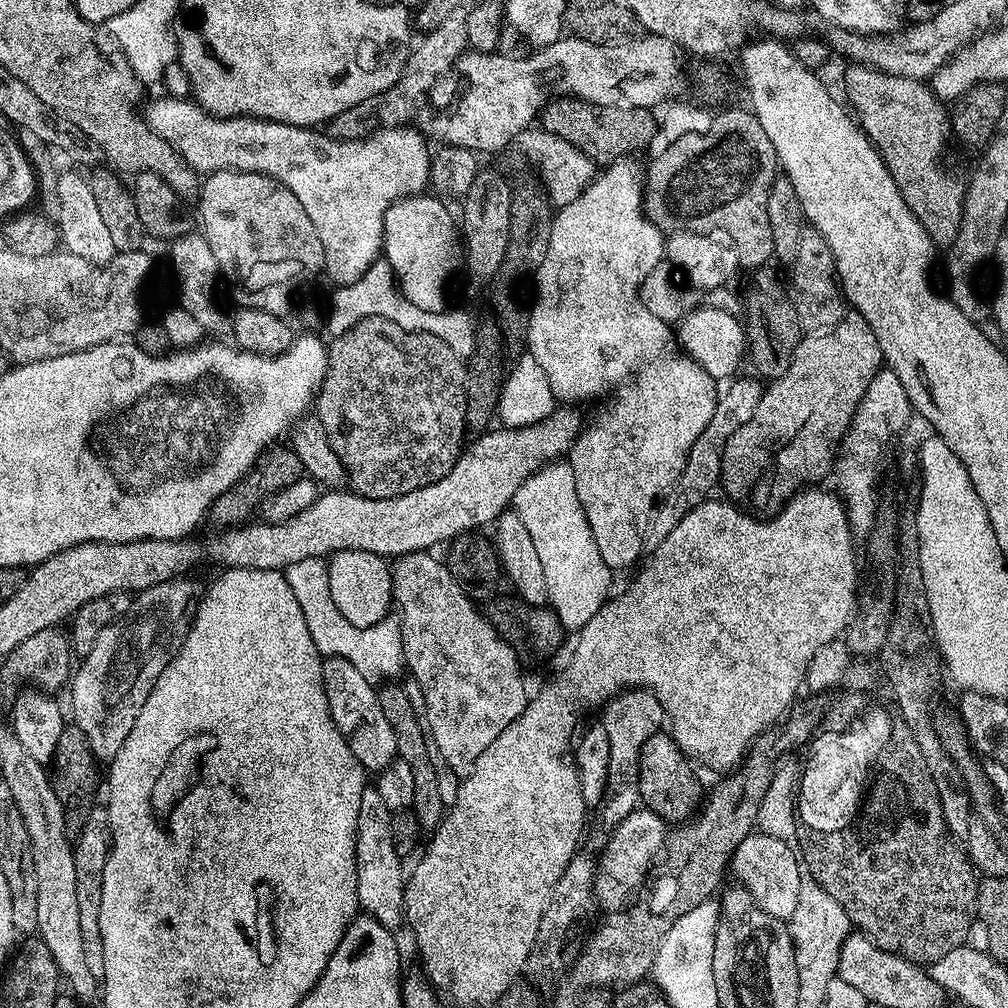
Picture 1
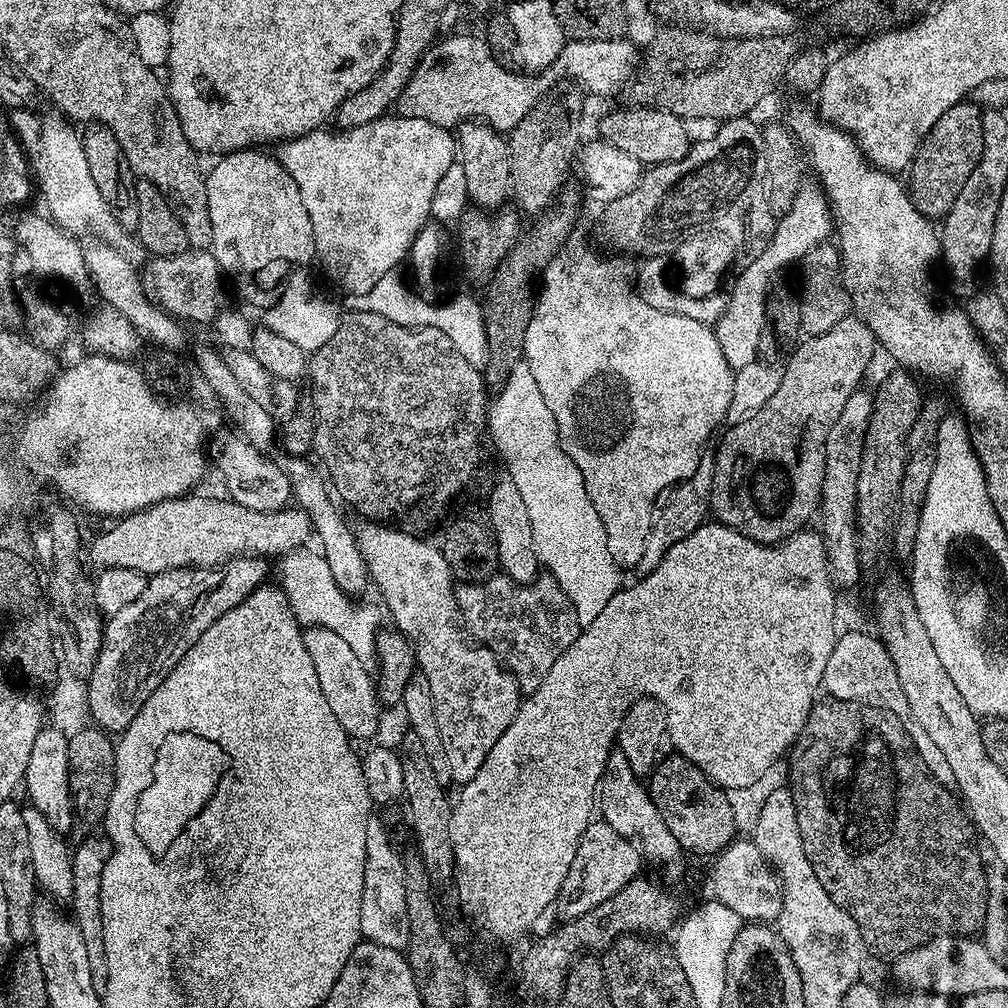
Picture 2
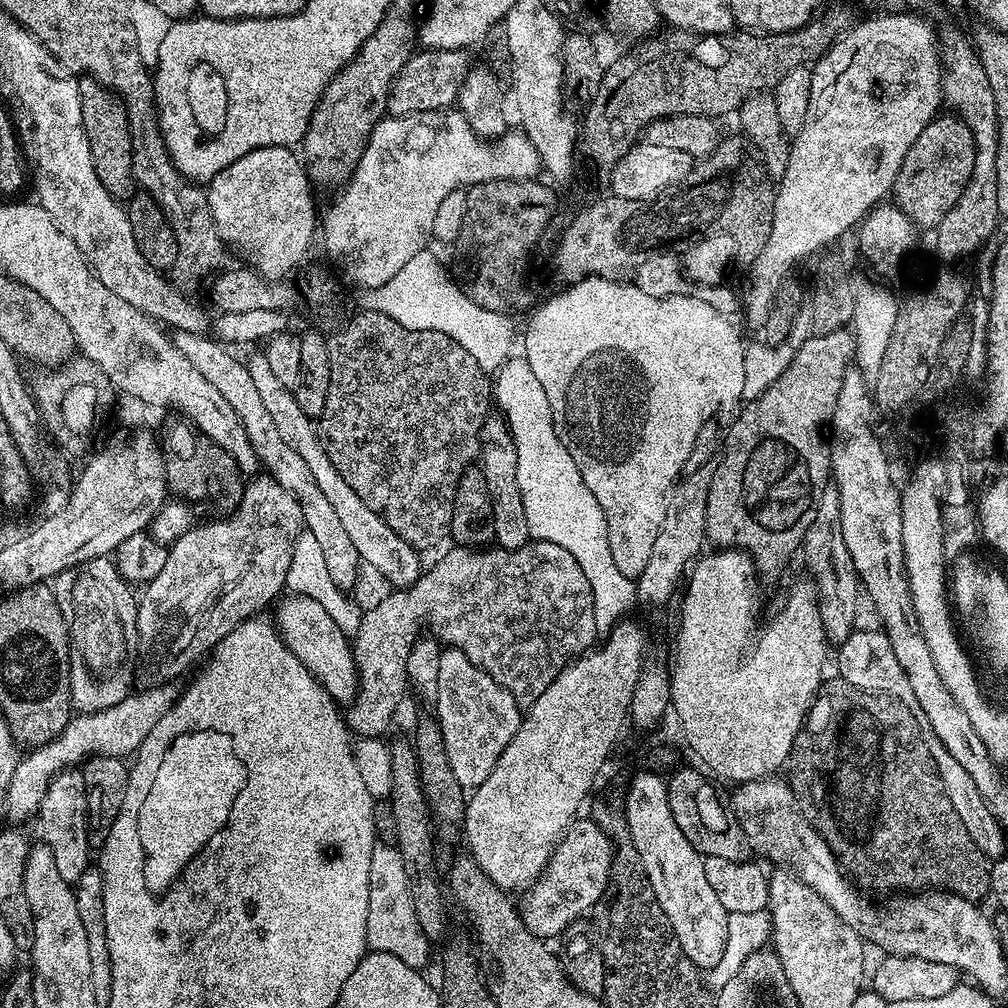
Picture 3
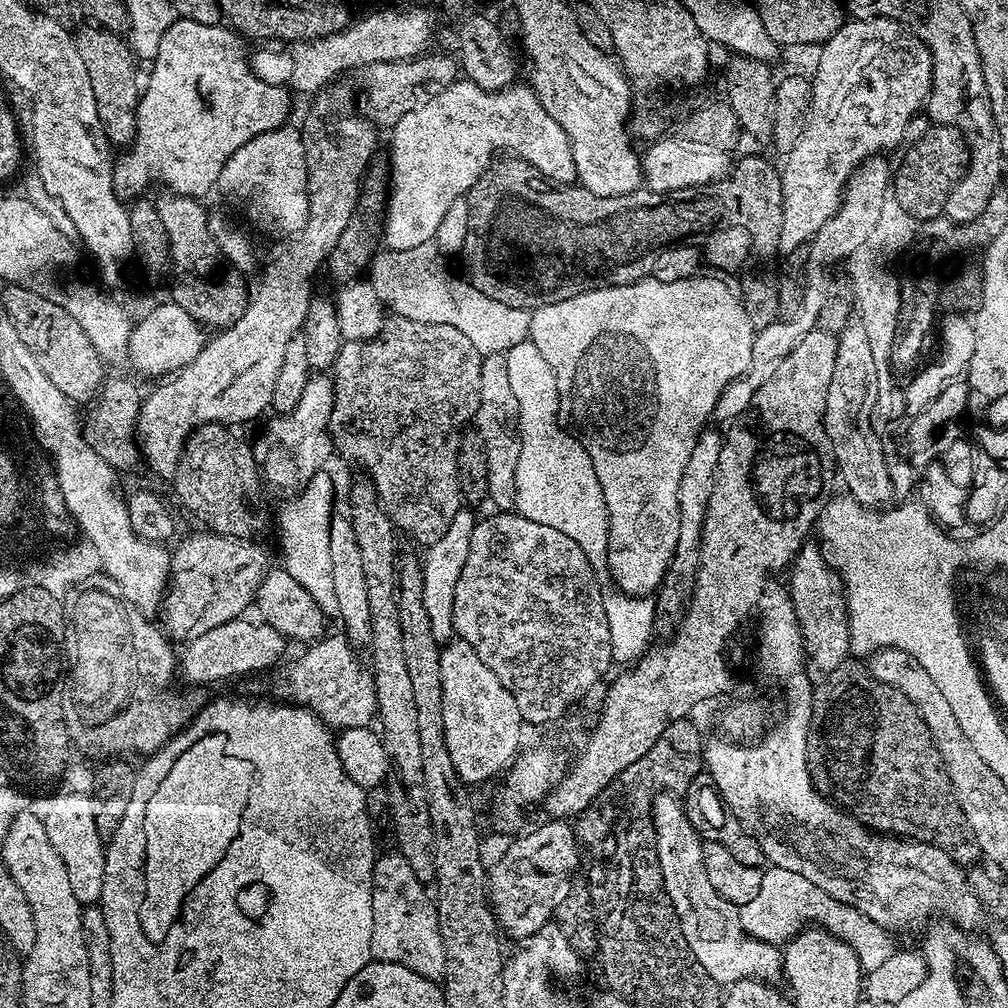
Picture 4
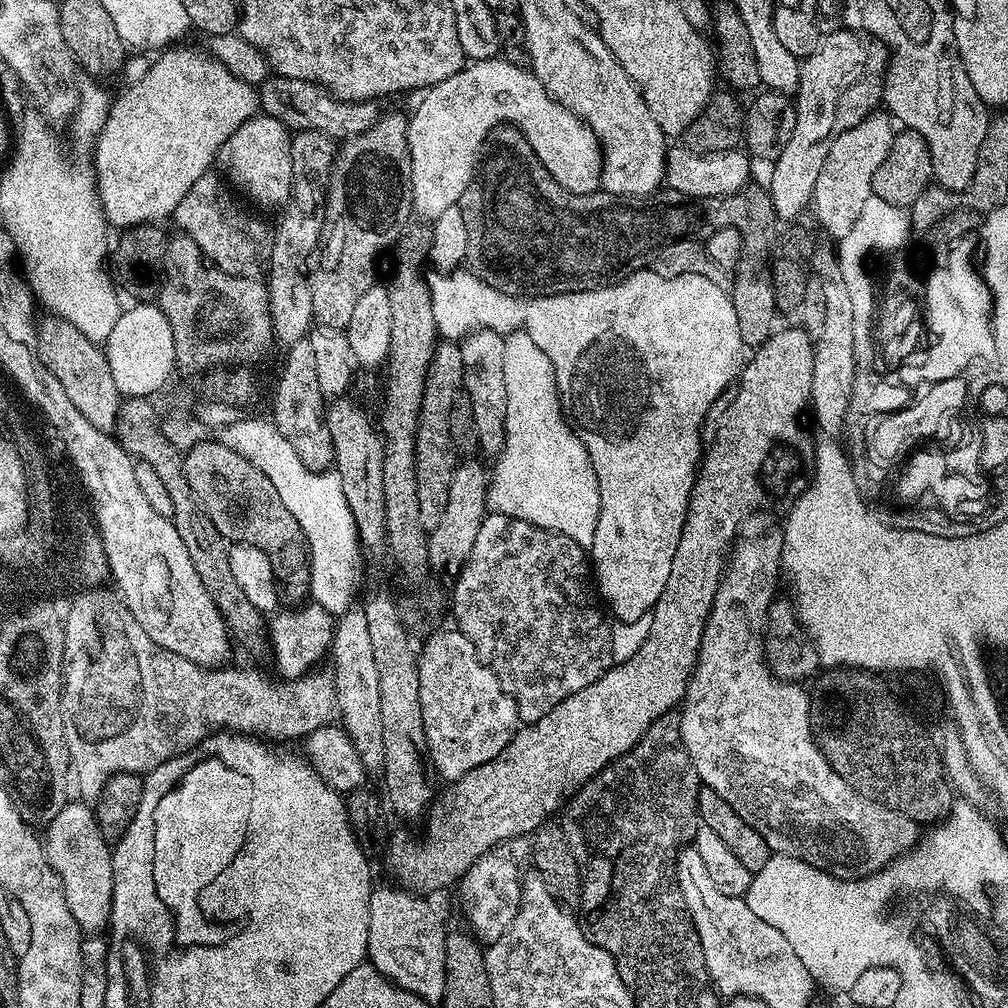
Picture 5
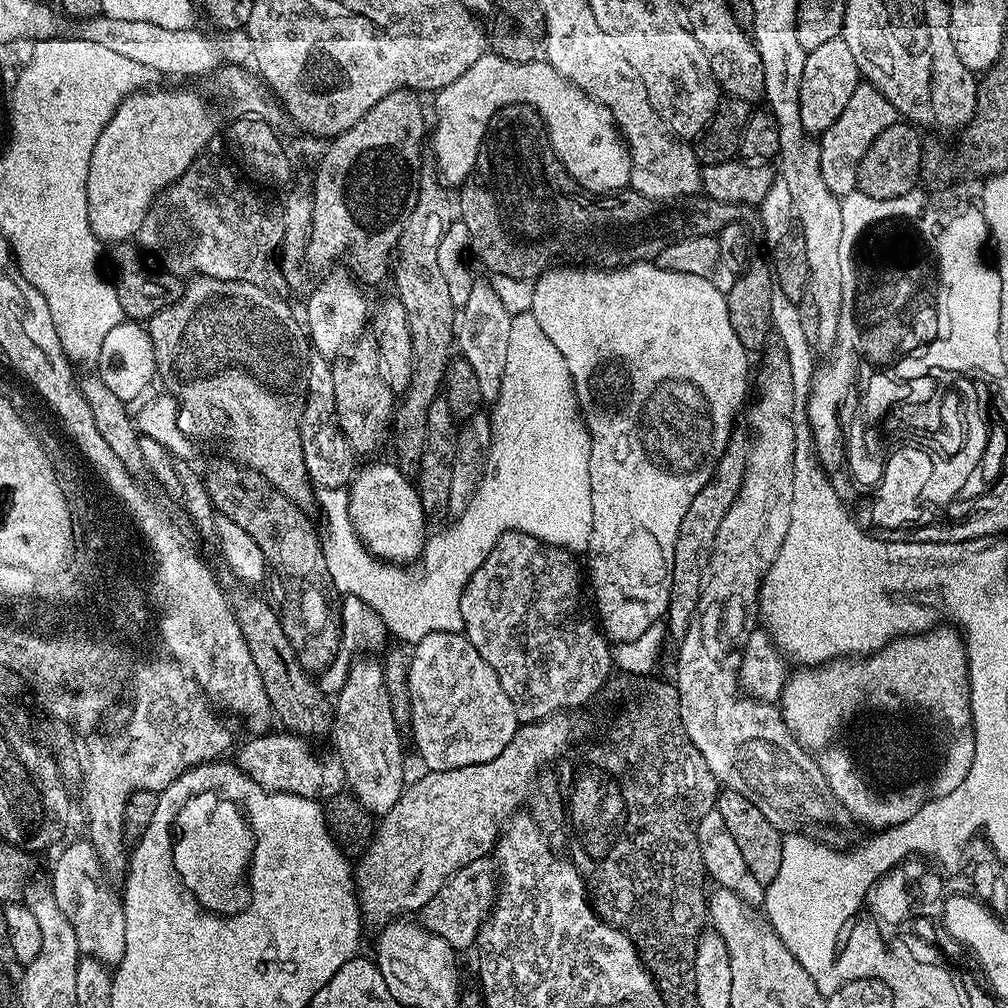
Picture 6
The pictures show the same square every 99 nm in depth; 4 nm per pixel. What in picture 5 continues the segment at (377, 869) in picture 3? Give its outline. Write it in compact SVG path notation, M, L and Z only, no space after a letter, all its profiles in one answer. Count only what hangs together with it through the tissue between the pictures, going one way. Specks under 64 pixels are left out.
M399 886L391 887L377 887L368 903L370 926L367 959L397 988L405 988L422 997L429 1006L439 1005L444 999L446 986L446 927L440 921L439 914L432 909L428 901L431 899Z

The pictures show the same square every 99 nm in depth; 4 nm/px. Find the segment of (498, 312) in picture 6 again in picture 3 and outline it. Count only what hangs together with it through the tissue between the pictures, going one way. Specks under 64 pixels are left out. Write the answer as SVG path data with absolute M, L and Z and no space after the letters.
M492 414L485 420L482 430L482 471L486 478L488 493L494 506L495 541L502 548L513 550L529 543L526 526L526 506L522 506L522 490L518 490L518 474L516 473L516 447L512 434L508 431L508 422L503 415Z

